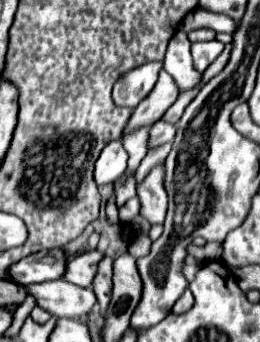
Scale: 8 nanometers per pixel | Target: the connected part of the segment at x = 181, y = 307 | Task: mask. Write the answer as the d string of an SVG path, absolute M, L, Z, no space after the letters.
M186 289L186 291L182 293L182 297L174 303L172 313L186 313L186 311L192 307L192 303L194 303L194 297L192 297L192 293Z

